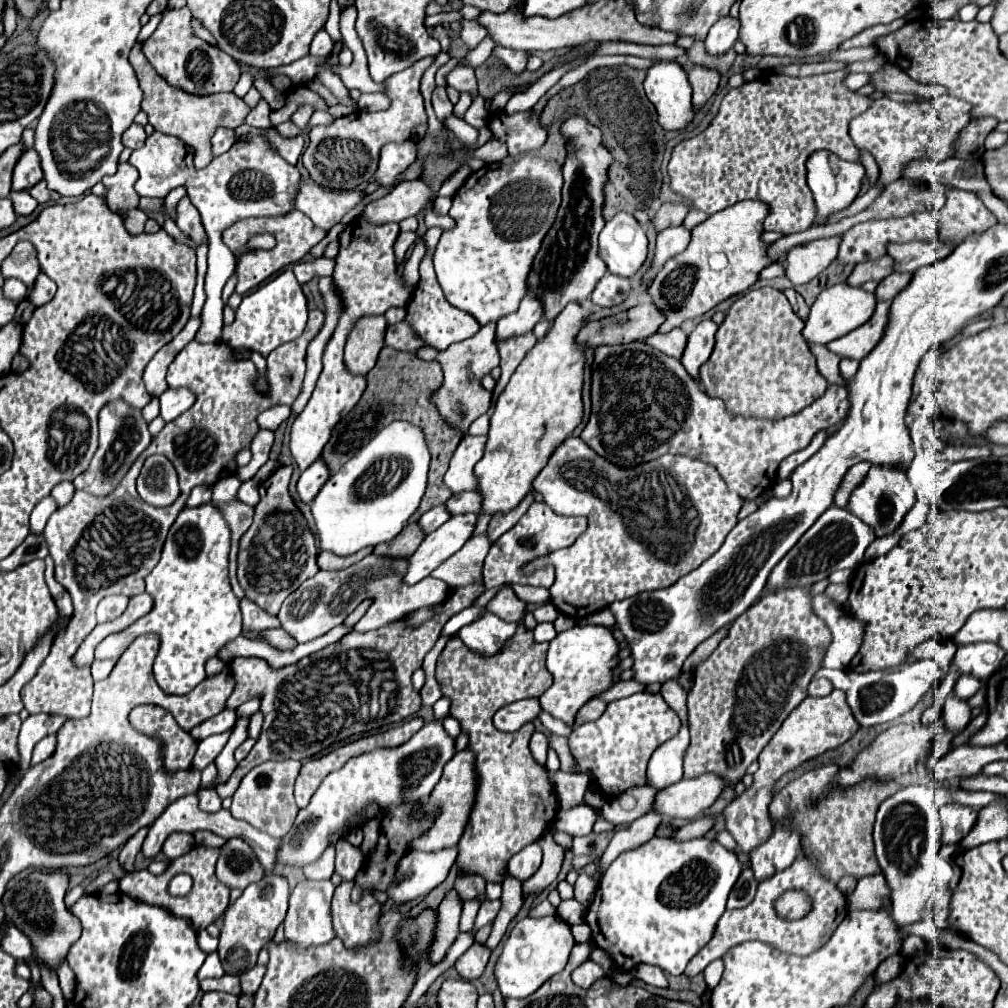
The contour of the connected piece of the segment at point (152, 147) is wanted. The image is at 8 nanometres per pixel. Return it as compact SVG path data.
M155 131L147 137L141 149L133 151L129 163L139 171L135 189L141 197L167 197L169 191L181 185L185 187L191 205L201 215L203 227L209 235L209 269L205 277L207 301L201 315L203 323L195 339L201 343L216 343L221 340L224 326L221 289L236 267L233 253L221 239L223 231L239 219L269 217L291 211L301 175L297 167L289 165L261 135L247 141L235 141L235 145L227 153L215 157L205 169L197 171L193 167L193 149L189 145L185 145L179 137Z

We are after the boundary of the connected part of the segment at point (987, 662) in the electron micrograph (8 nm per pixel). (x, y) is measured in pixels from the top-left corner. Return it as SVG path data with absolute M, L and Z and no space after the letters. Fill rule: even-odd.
M973 643L957 649L955 659L951 661L961 669L961 673L973 673L977 679L989 677L999 669L1003 659L1003 649L993 643Z

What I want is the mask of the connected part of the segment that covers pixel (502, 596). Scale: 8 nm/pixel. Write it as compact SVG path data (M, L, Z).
M505 587L505 589L499 591L499 595L493 601L489 601L487 609L491 613L499 615L505 621L521 623L523 617L525 617L525 613L527 613L527 603L521 601L509 587Z

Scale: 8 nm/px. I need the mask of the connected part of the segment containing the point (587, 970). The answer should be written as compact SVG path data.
M585 961L583 965L579 965L575 971L573 971L573 983L583 987L583 989L589 989L595 981L603 979L605 977L605 971L601 965L593 963L593 961Z

